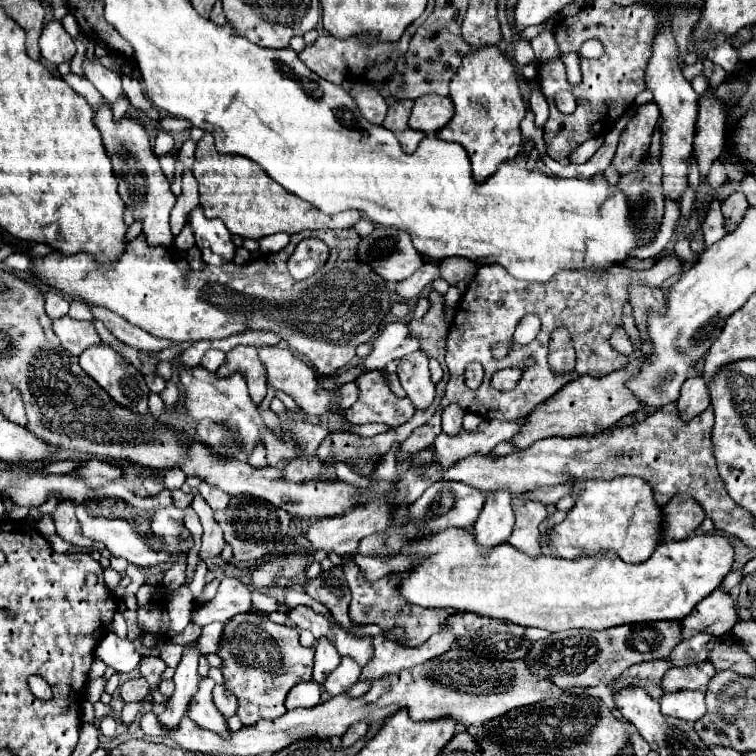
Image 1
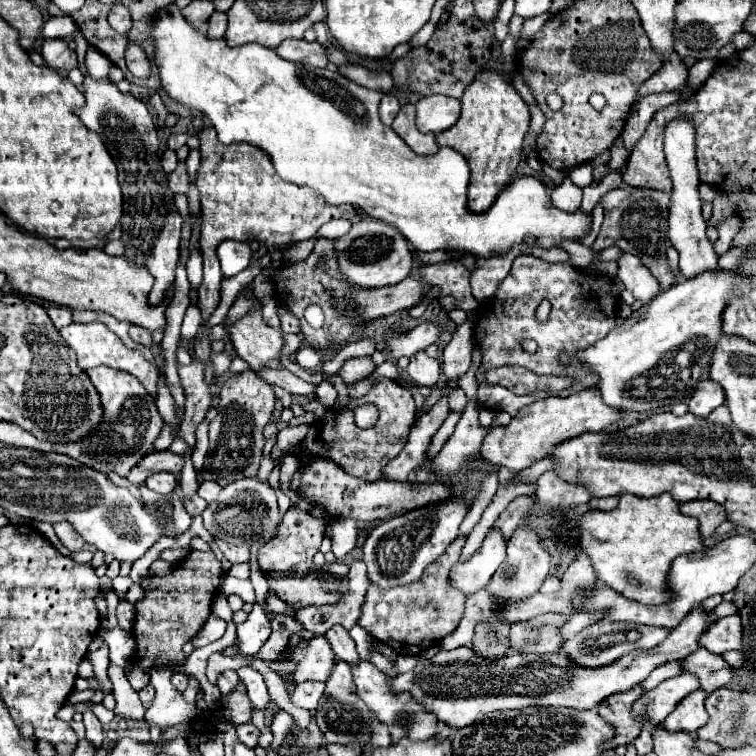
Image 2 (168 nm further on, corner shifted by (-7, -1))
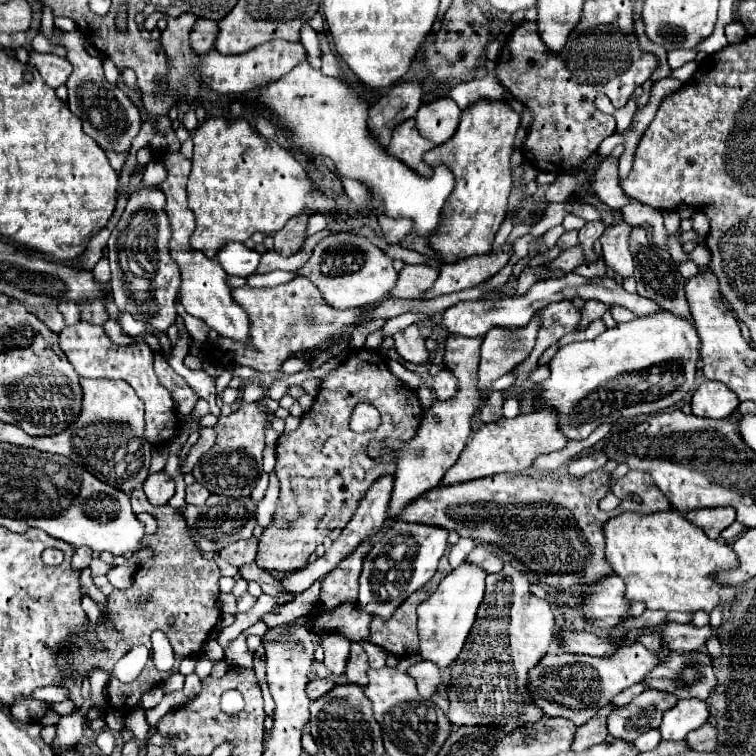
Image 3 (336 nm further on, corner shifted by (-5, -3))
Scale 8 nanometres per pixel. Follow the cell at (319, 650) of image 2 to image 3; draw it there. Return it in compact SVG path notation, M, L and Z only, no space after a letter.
M325 634L321 646L325 650L325 666L333 674L343 674L345 672L345 662L349 660L351 640L347 640L341 634Z

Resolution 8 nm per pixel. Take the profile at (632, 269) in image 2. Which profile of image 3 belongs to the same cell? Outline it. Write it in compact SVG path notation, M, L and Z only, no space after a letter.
M621 222L621 224L605 228L603 236L599 238L603 246L605 264L617 274L621 274L623 278L633 274L633 258L629 252L629 230L631 226Z

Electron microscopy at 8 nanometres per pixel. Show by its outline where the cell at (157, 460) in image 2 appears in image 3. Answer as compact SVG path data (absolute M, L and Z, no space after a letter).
M201 428L201 438L199 438L199 442L191 448L191 452L189 452L185 464L181 466L181 472L183 472L183 474L189 472L189 470L197 464L197 460L211 450L211 446L215 444L215 436L217 436L217 434L215 434L213 428Z

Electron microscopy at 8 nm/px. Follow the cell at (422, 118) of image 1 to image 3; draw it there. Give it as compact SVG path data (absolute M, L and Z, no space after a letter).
M439 98L435 102L423 104L415 116L421 136L429 138L437 146L453 136L459 118L461 118L461 110L453 102L453 98Z

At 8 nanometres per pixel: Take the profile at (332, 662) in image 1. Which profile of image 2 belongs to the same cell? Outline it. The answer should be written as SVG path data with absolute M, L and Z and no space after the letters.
M343 660L335 662L331 676L325 682L325 694L317 708L317 724L329 744L353 744L353 742L359 742L361 746L371 744L371 710L355 694L349 664Z

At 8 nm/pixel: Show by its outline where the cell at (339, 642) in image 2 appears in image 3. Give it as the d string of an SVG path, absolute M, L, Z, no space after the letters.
M353 642L353 648L351 648L351 658L347 662L347 670L345 670L345 676L347 676L347 682L353 682L357 686L365 686L367 682L367 670L369 670L369 658L363 650L361 644Z

